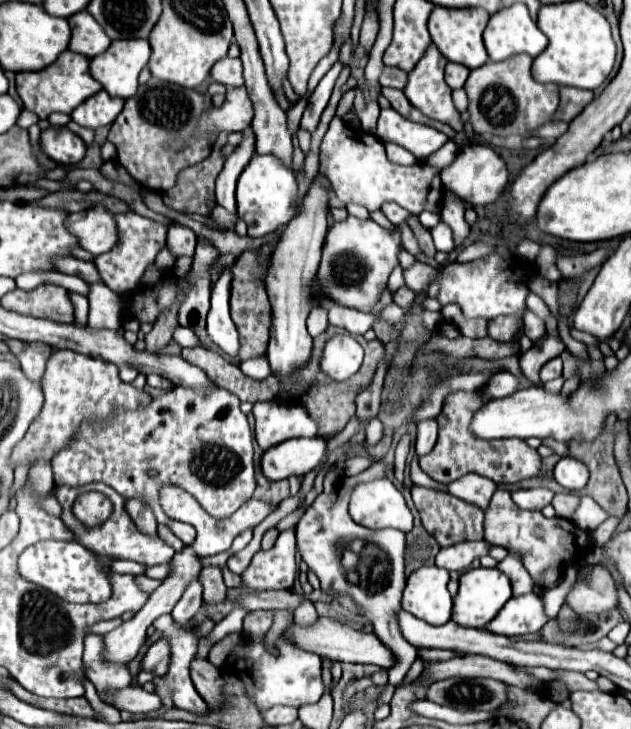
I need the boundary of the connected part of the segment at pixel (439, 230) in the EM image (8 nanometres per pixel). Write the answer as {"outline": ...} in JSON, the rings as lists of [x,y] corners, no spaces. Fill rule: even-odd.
{"outline":[[[439,223],[437,227],[433,227],[431,235],[433,235],[437,251],[443,251],[443,253],[451,253],[453,251],[453,237],[451,237],[451,229],[447,225]]]}

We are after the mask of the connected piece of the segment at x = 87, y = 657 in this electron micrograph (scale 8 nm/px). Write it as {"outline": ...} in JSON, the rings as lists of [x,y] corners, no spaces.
{"outline":[[[87,635],[83,663],[85,663],[85,675],[95,685],[99,695],[121,691],[131,681],[127,665],[111,665],[103,661],[103,637],[101,635]]]}

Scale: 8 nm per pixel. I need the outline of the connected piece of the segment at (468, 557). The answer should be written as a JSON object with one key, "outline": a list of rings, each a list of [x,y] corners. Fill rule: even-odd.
{"outline":[[[465,541],[465,543],[457,543],[451,547],[445,547],[437,553],[435,557],[435,565],[443,567],[447,571],[459,571],[459,569],[467,569],[471,565],[473,559],[479,559],[483,555],[487,555],[491,549],[491,543],[487,541]]]}

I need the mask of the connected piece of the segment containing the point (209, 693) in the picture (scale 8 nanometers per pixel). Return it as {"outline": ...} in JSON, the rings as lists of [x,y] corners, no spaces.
{"outline":[[[193,659],[191,679],[197,693],[209,705],[209,709],[221,709],[225,705],[225,697],[223,697],[225,681],[221,677],[221,671],[213,663],[203,659]]]}

